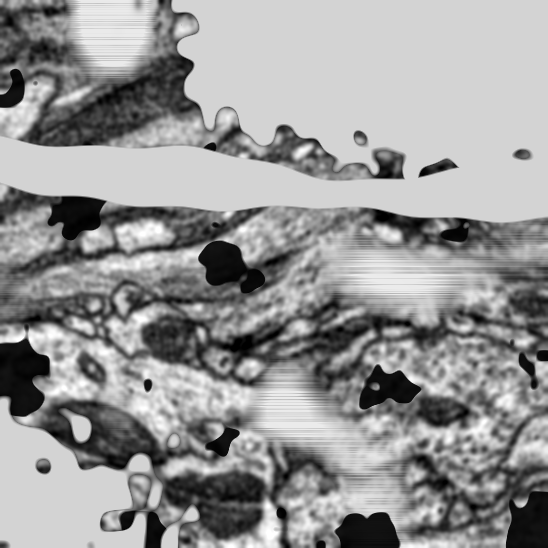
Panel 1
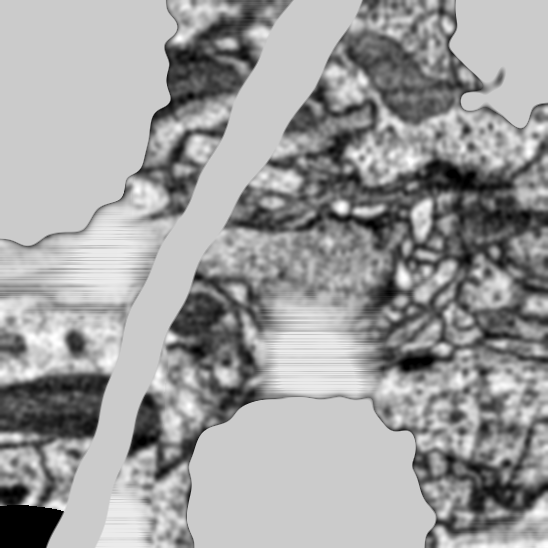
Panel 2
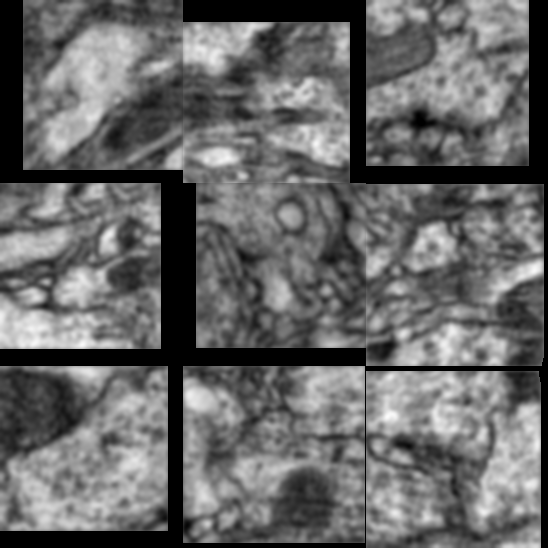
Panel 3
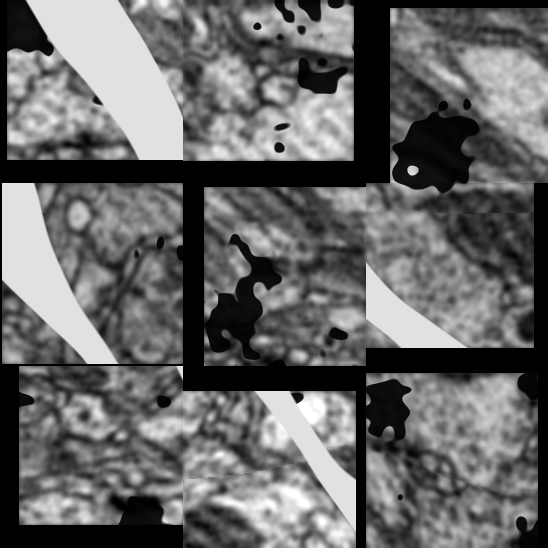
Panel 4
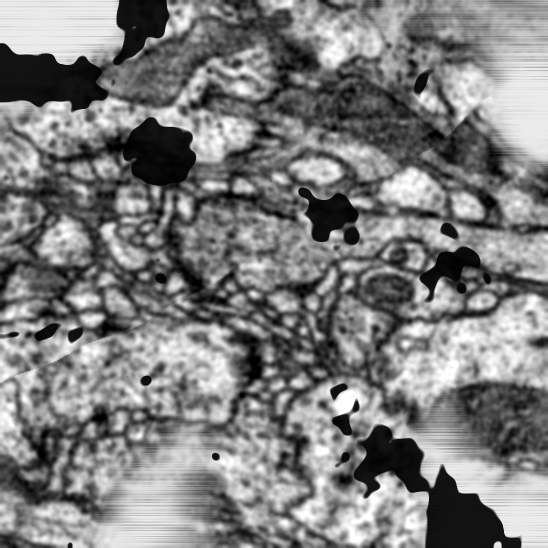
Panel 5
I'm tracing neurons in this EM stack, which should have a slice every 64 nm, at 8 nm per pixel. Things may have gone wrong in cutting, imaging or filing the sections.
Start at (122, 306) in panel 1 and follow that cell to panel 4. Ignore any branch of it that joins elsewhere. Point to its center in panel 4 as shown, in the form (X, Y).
(192, 26)

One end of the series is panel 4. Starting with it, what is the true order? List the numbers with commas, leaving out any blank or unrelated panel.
4, 3, 5, 2, 1

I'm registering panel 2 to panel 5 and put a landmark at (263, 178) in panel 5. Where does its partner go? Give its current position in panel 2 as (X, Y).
(316, 196)

